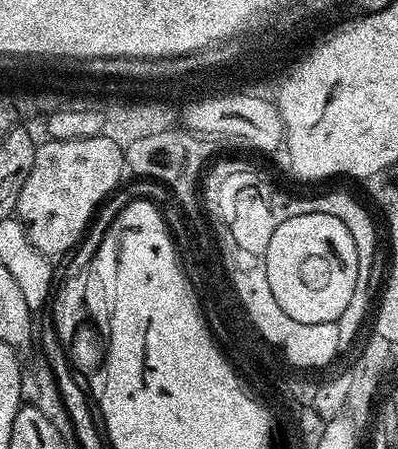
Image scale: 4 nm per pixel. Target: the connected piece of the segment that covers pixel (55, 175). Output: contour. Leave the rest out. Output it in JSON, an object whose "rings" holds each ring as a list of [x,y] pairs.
{"rings":[[[102,134],[81,140],[47,140],[36,149],[33,168],[29,172],[29,180],[25,180],[25,188],[21,188],[17,217],[27,227],[27,235],[41,254],[56,256],[66,255],[79,245],[80,238],[87,233],[87,227],[95,216],[101,203],[116,189],[119,177],[125,174],[125,150],[122,145]]]}

